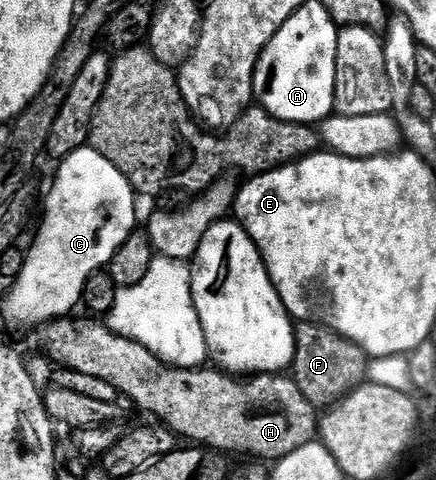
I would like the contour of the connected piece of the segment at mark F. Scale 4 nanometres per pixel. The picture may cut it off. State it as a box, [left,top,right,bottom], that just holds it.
[290,321,369,411]

